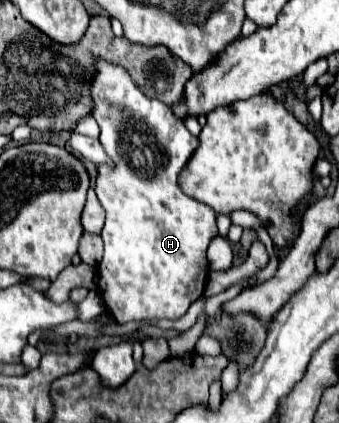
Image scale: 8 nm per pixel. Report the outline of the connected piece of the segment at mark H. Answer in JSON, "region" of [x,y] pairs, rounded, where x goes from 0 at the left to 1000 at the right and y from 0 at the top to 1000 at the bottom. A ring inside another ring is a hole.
{"region":[[[286,142],[286,180],[280,180],[280,194],[274,194],[274,232],[280,232],[280,260],[274,260],[274,279],[286,284],[292,303],[298,303],[298,317],[292,317],[292,331],[310,350],[310,359],[339,378],[339,397],[316,397],[316,392],[298,392],[292,397],[292,411],[286,411],[286,440],[280,440],[280,454],[286,454],[286,468],[292,478],[304,482],[304,492],[316,496],[316,525],[310,525],[310,539],[298,548],[298,563],[310,572],[310,600],[304,600],[304,615],[298,615],[298,634],[292,638],[292,686],[298,686],[298,700],[304,700],[304,714],[310,714],[310,728],[316,738],[351,761],[351,766],[369,766],[369,761],[410,761],[410,757],[440,757],[440,752],[499,752],[499,757],[522,757],[534,752],[552,728],[563,723],[563,714],[575,714],[581,704],[593,704],[599,686],[605,686],[605,667],[611,667],[611,648],[617,648],[617,619],[611,619],[611,582],[617,582],[617,567],[640,553],[640,501],[628,492],[617,492],[611,482],[593,482],[581,468],[563,468],[552,463],[528,435],[522,435],[522,411],[534,407],[540,388],[558,378],[563,359],[575,359],[581,350],[581,326],[563,322],[563,312],[546,303],[540,284],[522,284],[516,274],[504,274],[504,255],[469,236],[445,236],[434,227],[422,227],[410,217],[410,208],[392,199],[392,189],[375,180],[369,165],[357,165],[357,156],[339,156],[339,151],[322,151],[322,147],[304,147],[304,142]]]}

